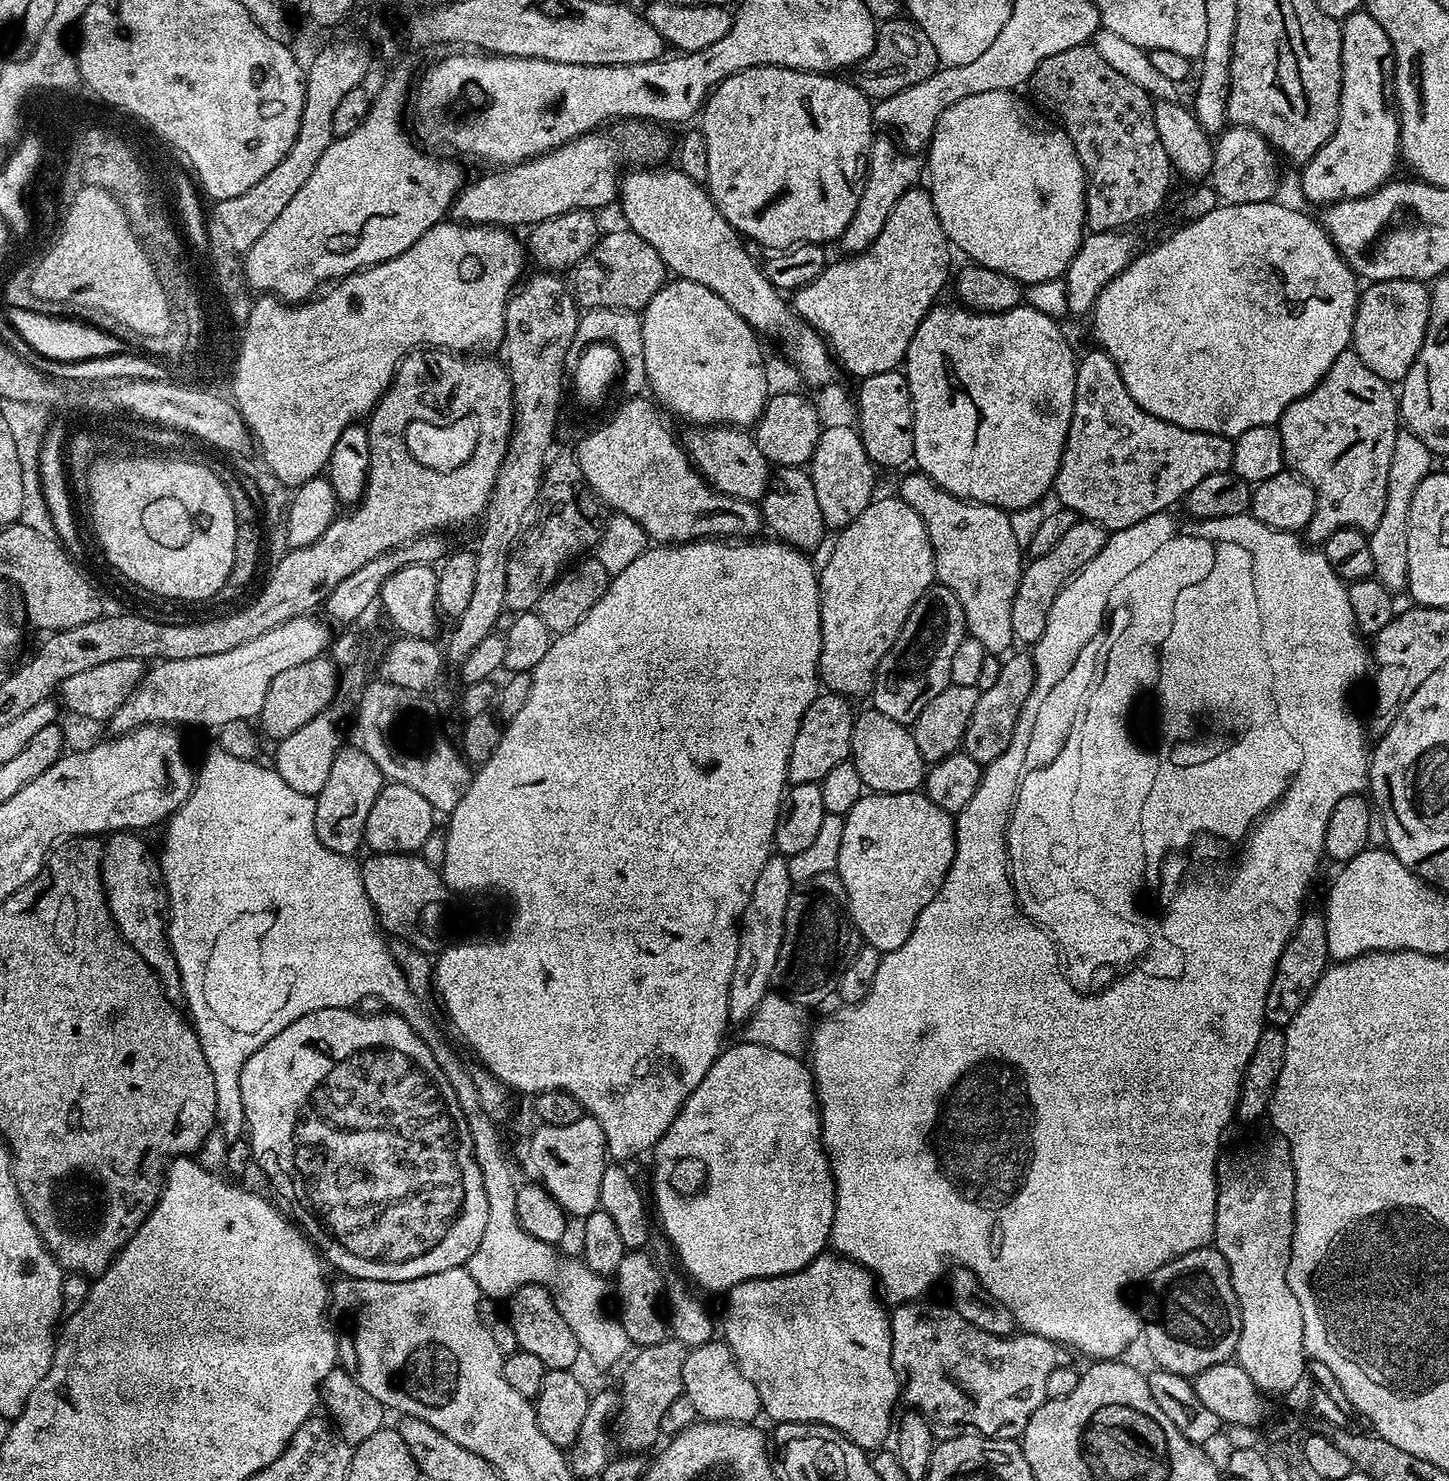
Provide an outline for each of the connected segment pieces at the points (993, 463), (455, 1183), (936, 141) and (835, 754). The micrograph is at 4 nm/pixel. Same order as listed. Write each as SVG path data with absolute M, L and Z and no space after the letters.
M937 303L924 315L924 320L918 330L914 330L914 338L910 338L910 346L904 355L902 371L908 378L914 410L914 464L951 496L960 500L971 500L973 504L993 504L995 508L1003 508L1016 514L1019 508L1028 508L1031 504L1038 503L1047 492L1049 495L1053 491L1074 414L1078 356L1077 353L1072 353L1063 330L1059 328L1061 325L1039 310L1021 306L1005 312L973 312L970 308L952 304Z
M314 1010L314 1014L298 1018L298 1022L290 1022L286 1030L278 1030L278 1034L270 1038L270 1042L258 1046L258 1050L254 1050L250 1058L246 1058L240 1085L246 1139L251 1144L251 1159L268 1175L277 1194L288 1203L287 1211L291 1219L299 1225L316 1251L345 1277L353 1280L406 1282L414 1278L426 1278L426 1274L439 1274L442 1270L463 1268L474 1250L478 1250L478 1242L482 1242L488 1213L482 1170L478 1170L478 1162L472 1153L466 1114L462 1114L454 1086L450 1086L446 1074L442 1074L442 1066L434 1062L430 1046L426 1046L424 1039L404 1019L388 1010L384 1010L381 1016L367 1016L360 1011L364 1010Z
M1015 91L991 92L990 94L973 94L970 98L962 98L962 102L954 102L938 118L936 129L932 132L932 139L926 149L926 176L932 179L930 191L934 210L938 210L938 218L942 222L942 230L947 234L949 241L956 244L969 257L971 263L980 264L990 270L998 270L1010 278L1019 280L1021 285L1027 286L1042 283L1047 280L1061 279L1067 273L1074 254L1080 249L1080 241L1086 235L1084 223L1084 209L1086 207L1086 181L1082 162L1074 150L1074 142L1064 133L1063 127L1043 120L1026 101Z
M825 691L814 698L810 710L800 723L798 738L794 738L794 750L790 750L788 784L819 784L834 766L849 759L852 754L852 722L854 711L845 697L837 692Z

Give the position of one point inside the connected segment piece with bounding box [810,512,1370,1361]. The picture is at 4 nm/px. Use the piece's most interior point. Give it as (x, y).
(998, 1099)

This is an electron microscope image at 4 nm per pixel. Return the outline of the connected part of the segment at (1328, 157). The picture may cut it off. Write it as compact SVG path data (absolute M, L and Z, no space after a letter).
M1366 11L1350 14L1340 25L1342 34L1342 94L1340 95L1340 117L1334 134L1303 165L1300 176L1300 188L1304 196L1312 204L1327 206L1336 204L1339 200L1362 198L1366 194L1376 192L1382 185L1393 179L1392 172L1400 160L1400 114L1396 110L1396 59L1392 53L1392 43L1374 22L1374 18Z

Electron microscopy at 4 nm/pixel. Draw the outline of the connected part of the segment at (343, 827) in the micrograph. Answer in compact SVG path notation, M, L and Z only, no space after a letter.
M341 747L334 758L334 766L330 766L326 786L322 786L315 796L314 830L318 834L318 842L322 842L326 850L334 850L334 854L355 857L356 851L365 847L366 818L370 818L370 806L374 806L374 798L378 798L385 783L379 766L364 753L363 748Z

